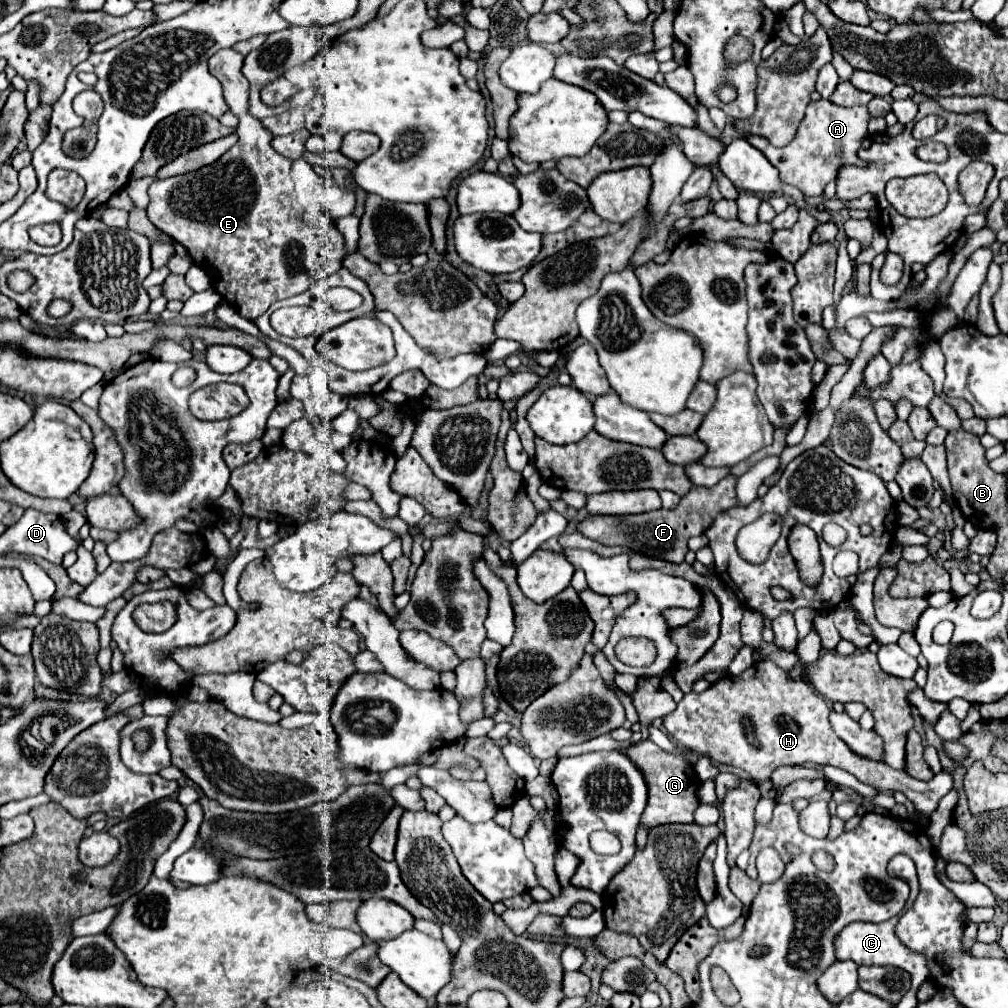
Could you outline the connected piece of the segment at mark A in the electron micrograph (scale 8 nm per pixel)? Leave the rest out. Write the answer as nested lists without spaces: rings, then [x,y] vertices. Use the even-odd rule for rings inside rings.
[[[819,99],[807,105],[799,131],[787,147],[773,147],[765,137],[759,137],[759,135],[747,135],[747,139],[761,153],[765,153],[769,161],[773,161],[773,167],[779,171],[779,177],[783,183],[797,187],[805,197],[817,197],[817,195],[823,195],[825,185],[835,179],[839,167],[859,165],[857,149],[867,137],[869,119],[871,115],[865,105],[847,109],[847,107],[837,107],[827,99]]]

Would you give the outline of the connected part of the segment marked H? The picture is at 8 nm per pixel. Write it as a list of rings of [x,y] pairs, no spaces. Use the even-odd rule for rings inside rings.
[[[763,659],[753,663],[743,675],[723,677],[705,693],[689,693],[677,703],[677,709],[663,715],[663,727],[683,747],[707,753],[713,761],[729,763],[747,771],[753,781],[765,781],[779,765],[795,765],[813,761],[849,771],[861,783],[879,791],[901,791],[915,803],[915,809],[929,817],[939,799],[951,791],[953,779],[949,773],[939,773],[931,781],[919,781],[905,771],[891,769],[883,761],[869,761],[853,753],[831,729],[829,707],[811,685],[795,681],[775,661]]]

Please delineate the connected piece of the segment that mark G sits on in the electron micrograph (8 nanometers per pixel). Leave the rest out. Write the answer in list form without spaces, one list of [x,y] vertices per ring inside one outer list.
[[[641,741],[629,749],[623,749],[625,755],[629,755],[629,759],[645,773],[645,781],[649,785],[649,801],[647,807],[643,811],[643,821],[647,827],[657,827],[657,825],[665,825],[665,823],[693,823],[693,811],[697,807],[697,787],[699,787],[699,779],[695,775],[695,771],[681,761],[679,757],[673,757],[669,753],[665,753],[663,749],[659,749],[653,741]]]

